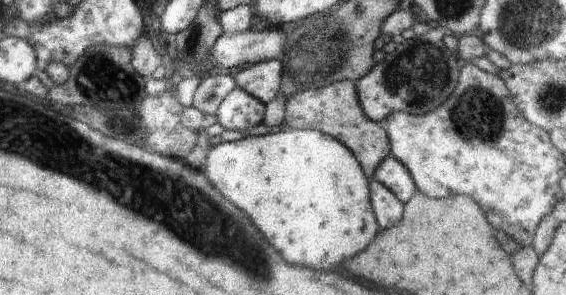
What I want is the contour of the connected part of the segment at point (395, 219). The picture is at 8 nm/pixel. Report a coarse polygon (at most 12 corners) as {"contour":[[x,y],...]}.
{"contour":[[371,179],[373,213],[380,229],[399,223],[404,203]]}

